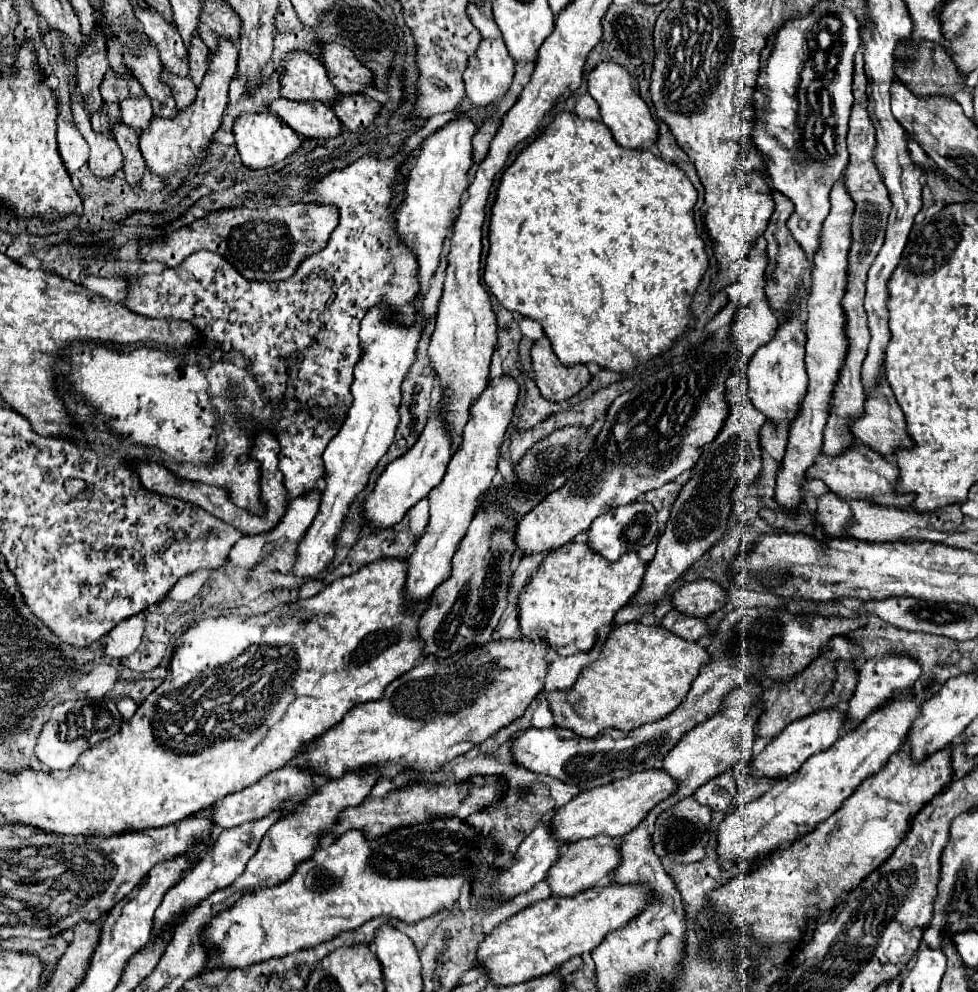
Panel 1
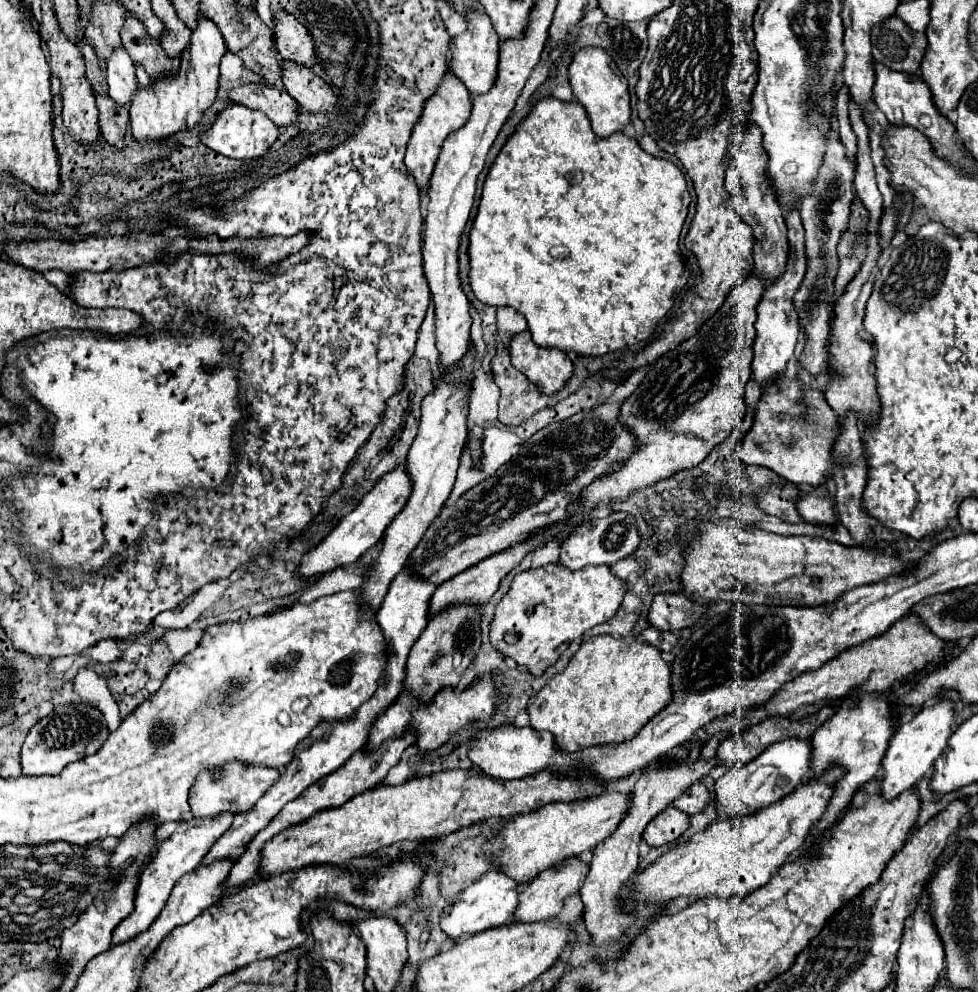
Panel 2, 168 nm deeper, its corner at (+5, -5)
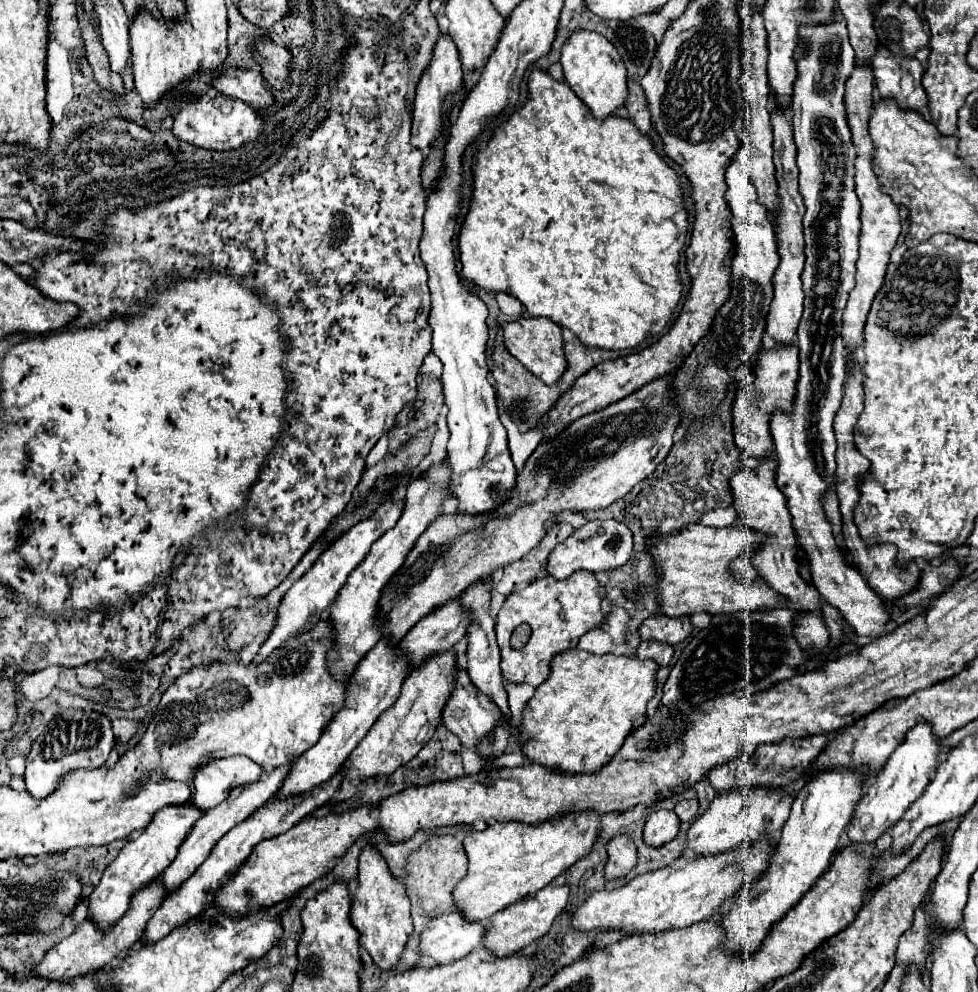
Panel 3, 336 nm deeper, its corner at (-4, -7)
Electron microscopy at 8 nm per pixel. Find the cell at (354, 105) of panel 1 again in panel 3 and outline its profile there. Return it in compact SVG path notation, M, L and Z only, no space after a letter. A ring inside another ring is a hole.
M263 39L255 43L255 61L263 67L263 77L273 89L289 89L293 85L291 79L291 51L273 39Z

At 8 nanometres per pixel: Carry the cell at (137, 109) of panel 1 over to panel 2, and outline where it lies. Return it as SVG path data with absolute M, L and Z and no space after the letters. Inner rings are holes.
M116 47L114 53L108 57L106 63L106 81L108 81L108 95L118 103L128 107L134 91L138 89L134 63L124 47Z

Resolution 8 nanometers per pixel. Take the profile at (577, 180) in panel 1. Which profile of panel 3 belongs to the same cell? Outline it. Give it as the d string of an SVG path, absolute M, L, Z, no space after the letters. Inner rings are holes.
M575 31L569 37L569 41L563 45L561 65L563 65L567 83L557 83L543 71L533 71L529 75L527 103L517 113L513 113L503 125L495 129L487 149L483 149L475 159L473 199L471 199L471 207L459 235L459 251L461 251L461 265L463 265L461 273L477 289L515 295L525 305L525 311L531 317L547 317L553 323L571 329L577 335L577 339L587 347L599 347L599 349L611 349L611 351L635 349L645 339L655 337L665 329L665 325L669 323L683 295L683 285L679 279L679 253L685 243L685 233L689 225L689 213L685 209L685 191L681 187L677 171L669 167L653 151L651 139L641 135L641 131L631 121L621 119L621 117L611 117L615 115L617 109L627 105L627 97L629 97L627 69L619 53L613 49L613 45L599 33Z

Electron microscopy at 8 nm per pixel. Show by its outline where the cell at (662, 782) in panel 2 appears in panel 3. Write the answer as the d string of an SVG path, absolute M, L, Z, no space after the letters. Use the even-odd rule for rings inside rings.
M617 835L607 843L609 861L605 865L605 879L619 879L625 877L639 861L635 841L627 835Z

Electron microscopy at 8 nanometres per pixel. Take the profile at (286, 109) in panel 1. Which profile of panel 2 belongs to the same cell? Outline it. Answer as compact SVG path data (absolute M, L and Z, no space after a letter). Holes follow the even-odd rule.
M264 81L234 87L228 91L228 97L238 105L262 111L276 125L290 125L298 115L294 109L296 101L286 91L280 93L278 87L268 87Z

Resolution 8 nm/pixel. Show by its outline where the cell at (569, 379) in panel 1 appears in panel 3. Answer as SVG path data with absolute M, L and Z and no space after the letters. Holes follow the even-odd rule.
M521 317L513 323L503 325L505 331L505 347L507 351L519 359L535 377L539 377L543 383L553 385L557 383L563 373L567 371L567 359L565 359L565 349L563 349L563 335L561 327L555 325L551 319L531 319L531 317Z

